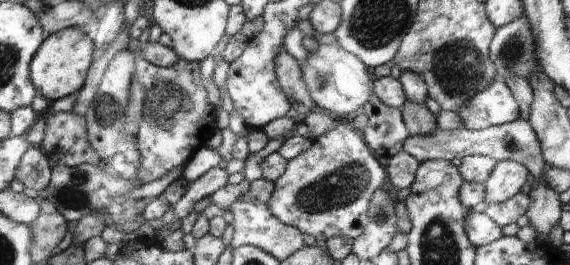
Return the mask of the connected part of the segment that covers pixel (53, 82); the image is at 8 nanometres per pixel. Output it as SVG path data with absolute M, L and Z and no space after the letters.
M70 27L58 34L50 35L34 57L31 67L38 94L51 102L78 94L86 86L96 54L93 36L85 28Z

